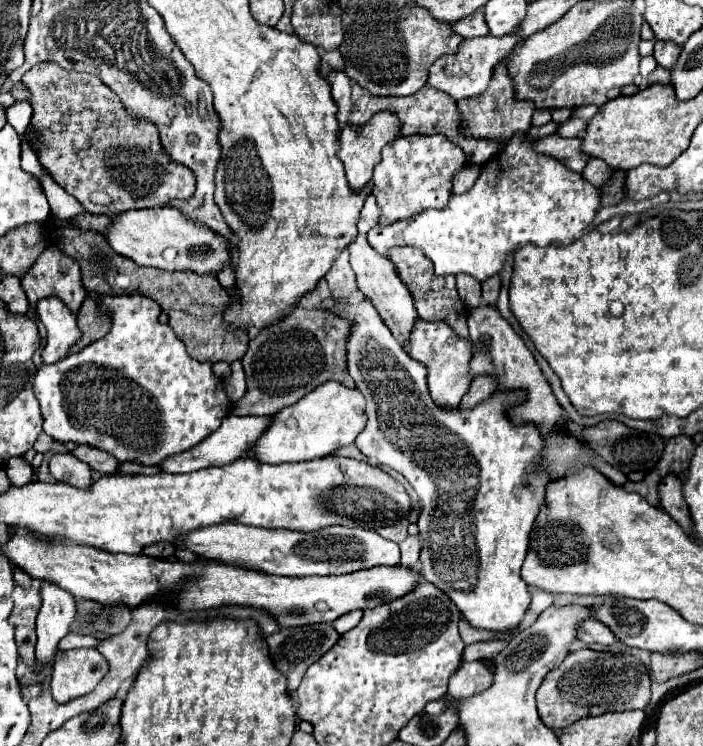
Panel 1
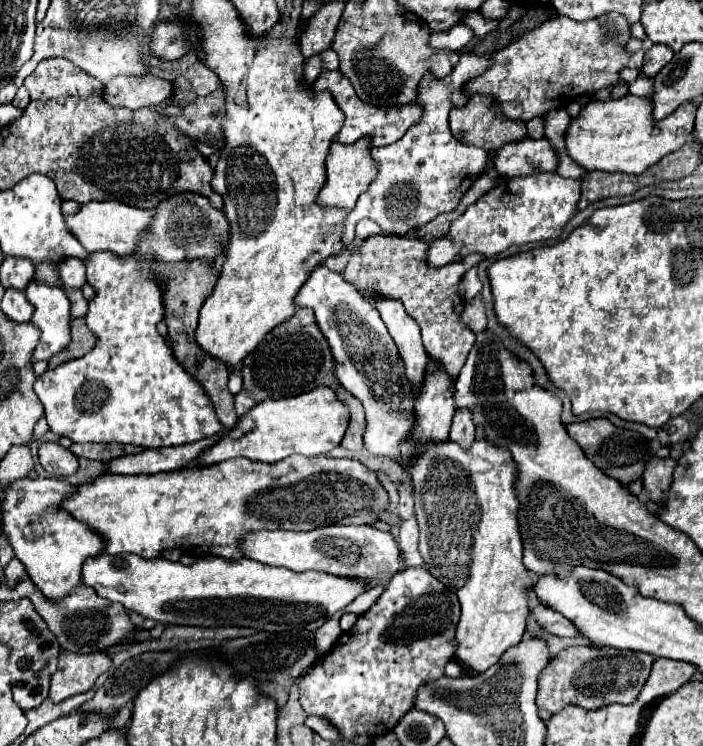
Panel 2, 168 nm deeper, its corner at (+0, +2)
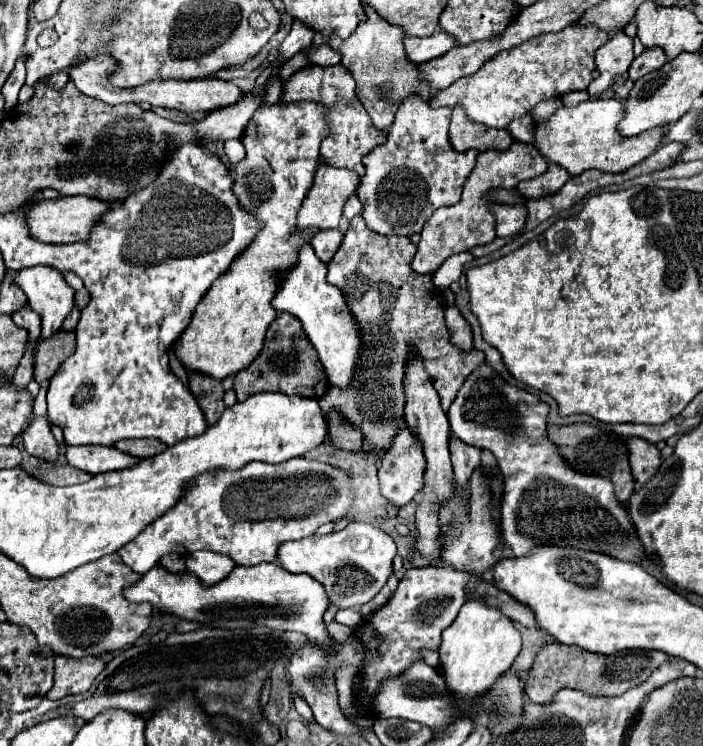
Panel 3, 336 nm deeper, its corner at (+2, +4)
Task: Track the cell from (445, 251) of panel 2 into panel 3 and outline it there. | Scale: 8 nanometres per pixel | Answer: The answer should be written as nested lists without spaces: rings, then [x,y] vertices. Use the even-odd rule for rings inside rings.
[[[514,142],[506,152],[490,150],[478,154],[476,168],[468,176],[462,192],[462,200],[454,206],[438,208],[430,216],[430,220],[424,224],[424,230],[420,232],[422,240],[418,242],[418,252],[412,260],[412,268],[418,274],[434,274],[442,262],[454,254],[466,252],[478,244],[488,244],[496,238],[494,232],[494,216],[488,212],[488,202],[484,200],[484,194],[492,188],[516,188],[522,180],[536,178],[548,170],[546,158],[538,152],[534,144],[524,144],[524,142]]]

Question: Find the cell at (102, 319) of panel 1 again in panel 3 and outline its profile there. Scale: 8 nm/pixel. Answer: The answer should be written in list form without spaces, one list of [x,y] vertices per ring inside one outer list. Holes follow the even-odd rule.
[[[60,330],[50,340],[44,340],[36,350],[34,360],[34,380],[36,382],[48,382],[56,368],[72,356],[76,350],[76,334]]]

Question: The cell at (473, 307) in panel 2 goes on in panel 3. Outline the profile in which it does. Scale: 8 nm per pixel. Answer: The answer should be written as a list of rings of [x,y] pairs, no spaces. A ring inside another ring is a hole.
[[[448,306],[446,308],[446,328],[450,332],[452,342],[460,350],[470,350],[472,348],[472,328],[458,310],[458,306]]]

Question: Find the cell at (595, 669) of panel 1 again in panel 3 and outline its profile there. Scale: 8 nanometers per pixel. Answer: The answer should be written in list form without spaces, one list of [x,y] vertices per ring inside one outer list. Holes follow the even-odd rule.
[[[546,644],[536,660],[534,666],[528,672],[526,678],[526,696],[534,704],[546,704],[550,702],[558,690],[562,688],[574,688],[580,692],[586,692],[588,696],[620,696],[632,686],[638,686],[644,682],[652,670],[662,666],[668,660],[668,654],[658,650],[624,650],[610,656],[594,654],[580,650],[576,646],[564,646],[564,644]]]

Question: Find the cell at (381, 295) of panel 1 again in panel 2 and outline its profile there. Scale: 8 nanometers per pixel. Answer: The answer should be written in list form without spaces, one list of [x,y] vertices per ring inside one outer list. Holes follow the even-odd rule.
[[[376,298],[374,304],[400,352],[406,380],[410,382],[414,392],[420,394],[428,368],[428,354],[424,354],[420,326],[416,326],[416,320],[410,318],[404,306],[400,306],[400,302],[396,300]]]

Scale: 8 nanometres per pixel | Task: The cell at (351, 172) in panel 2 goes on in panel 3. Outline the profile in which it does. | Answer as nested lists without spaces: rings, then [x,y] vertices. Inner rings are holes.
[[[326,160],[320,162],[314,184],[310,188],[310,192],[306,194],[302,208],[298,212],[298,228],[320,228],[320,230],[328,230],[328,228],[338,228],[340,220],[342,220],[342,210],[346,200],[350,198],[350,194],[356,192],[360,184],[360,176],[356,172],[350,172],[346,168],[334,168],[332,164],[326,164]]]

